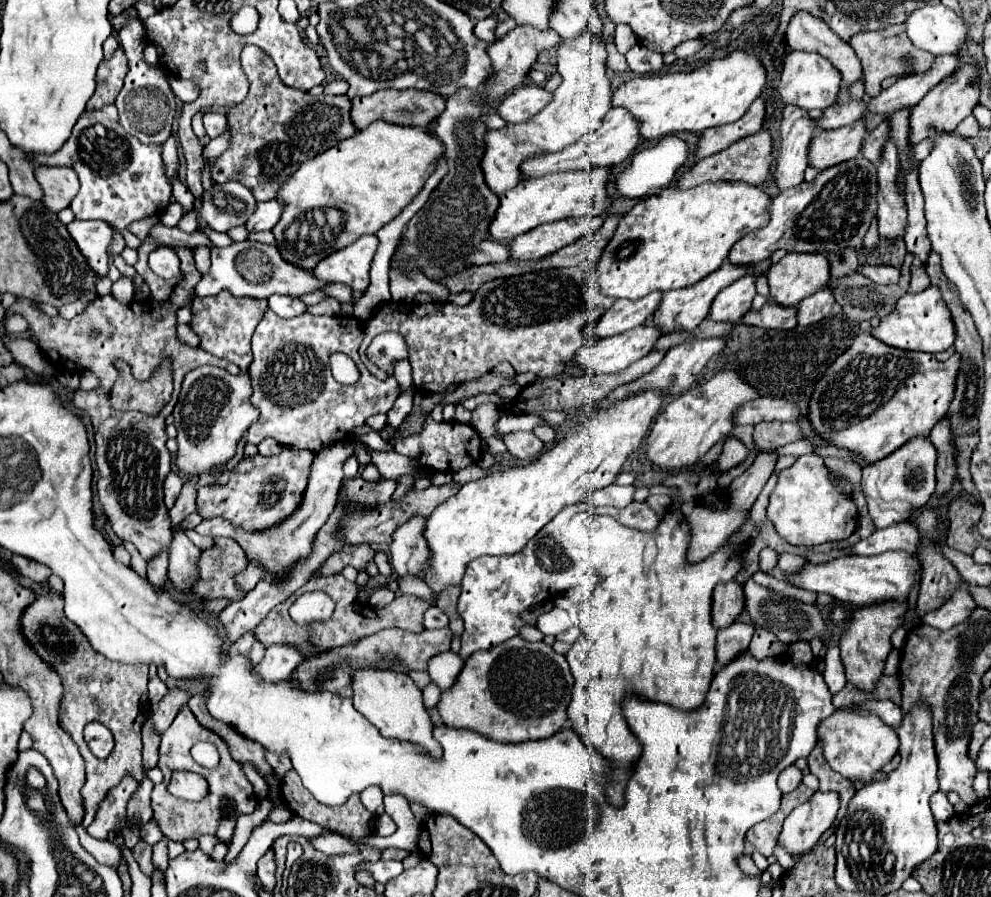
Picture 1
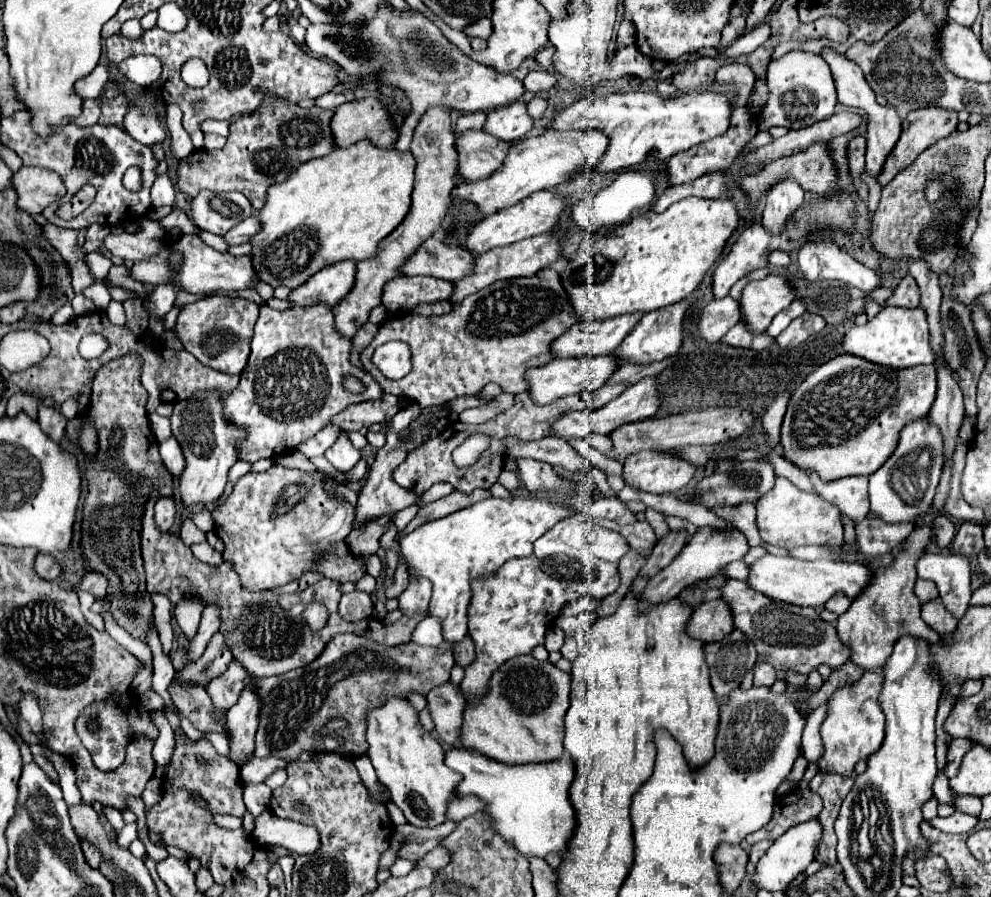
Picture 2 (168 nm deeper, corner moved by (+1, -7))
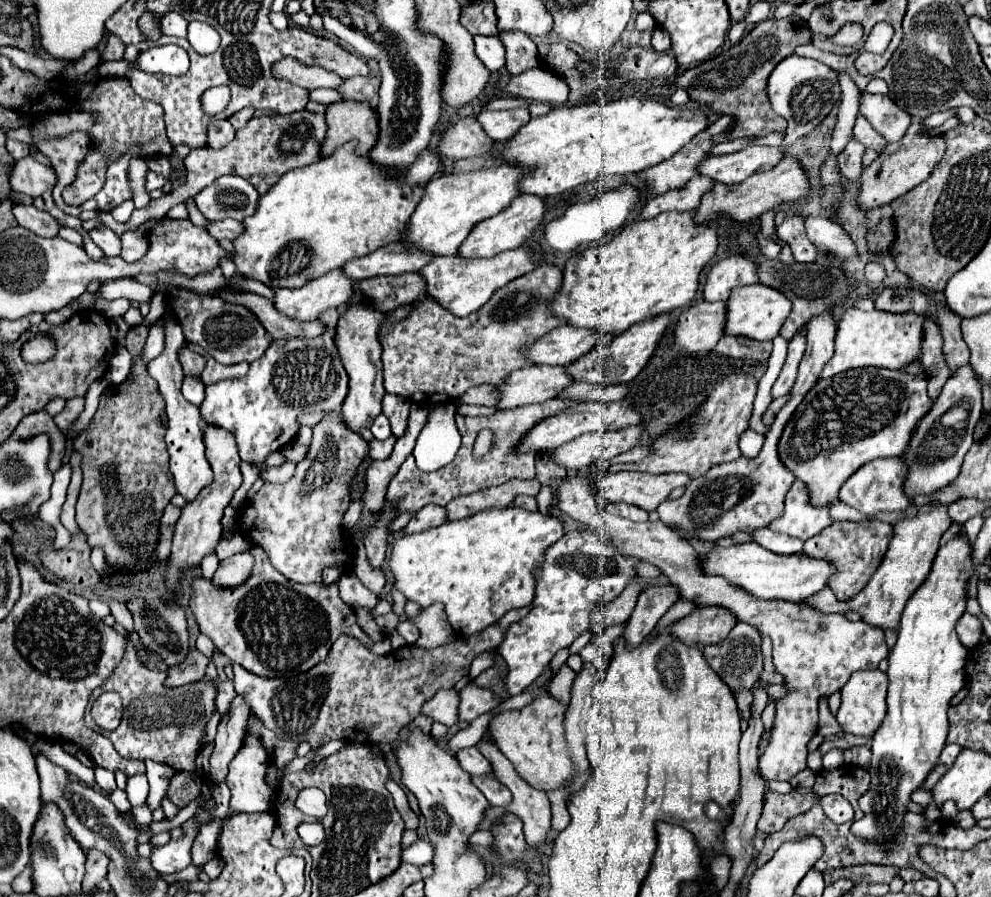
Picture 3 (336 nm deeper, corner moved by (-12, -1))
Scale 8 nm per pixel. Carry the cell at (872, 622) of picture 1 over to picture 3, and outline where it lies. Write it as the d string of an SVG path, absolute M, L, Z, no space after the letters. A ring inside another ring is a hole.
M923 505L919 513L911 519L903 519L895 523L895 537L889 545L887 557L863 589L863 593L855 595L851 601L839 601L831 589L823 589L813 595L813 599L807 599L809 605L823 613L846 613L857 611L861 615L863 623L869 623L873 627L879 627L883 631L899 629L899 619L905 603L909 597L923 585L927 575L931 573L931 565L935 561L935 555L939 551L939 541L943 533L951 527L951 517L947 515L945 507L931 507Z

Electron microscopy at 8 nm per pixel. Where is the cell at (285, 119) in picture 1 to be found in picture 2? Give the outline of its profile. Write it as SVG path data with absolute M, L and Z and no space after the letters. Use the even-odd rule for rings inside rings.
M270 99L258 111L240 117L230 125L230 137L218 151L196 149L178 163L178 185L182 193L194 197L202 189L214 191L240 191L248 197L254 209L262 209L266 191L270 185L284 181L298 163L324 157L334 151L330 135L332 111L310 107L300 109L298 105L282 99Z

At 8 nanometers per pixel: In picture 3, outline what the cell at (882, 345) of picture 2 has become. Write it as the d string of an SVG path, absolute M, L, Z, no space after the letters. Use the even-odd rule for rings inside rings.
M847 309L839 321L837 337L835 337L835 355L825 365L825 371L821 373L821 379L833 377L841 371L855 369L855 367L885 367L885 369L905 369L907 365L921 361L923 355L923 337L925 337L925 315L917 313L883 313L883 311L871 311L865 313L861 309Z

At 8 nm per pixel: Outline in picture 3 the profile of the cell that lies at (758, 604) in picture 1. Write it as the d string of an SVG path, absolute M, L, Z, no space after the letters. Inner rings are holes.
M565 475L557 487L557 501L559 501L561 511L565 511L567 515L571 515L579 523L583 523L586 529L597 534L605 531L613 539L613 545L619 547L620 553L639 557L643 561L657 565L669 577L669 581L679 587L683 599L695 601L697 605L723 605L723 607L731 609L739 621L745 621L745 623L753 625L755 629L759 629L761 633L769 635L769 639L773 643L773 665L775 665L777 673L781 673L785 677L785 687L789 689L789 693L787 693L787 697L777 699L777 715L775 715L775 725L771 731L771 743L767 747L767 753L763 753L759 759L759 769L765 779L777 779L777 781L791 781L799 771L803 771L807 767L807 763L805 763L807 743L817 733L817 701L819 701L819 697L823 697L823 695L829 697L833 691L841 689L853 671L877 669L879 661L887 657L885 633L881 629L875 629L875 627L863 623L863 621L851 623L845 619L845 615L821 613L815 607L805 605L805 603L763 601L763 599L751 597L751 593L745 593L745 589L731 585L725 577L707 575L701 567L701 559L699 559L697 551L685 539L681 539L673 529L663 525L663 521L633 523L633 521L627 521L623 517L612 515L604 510L595 511L595 495L591 489L591 481L583 475L573 475L573 477Z

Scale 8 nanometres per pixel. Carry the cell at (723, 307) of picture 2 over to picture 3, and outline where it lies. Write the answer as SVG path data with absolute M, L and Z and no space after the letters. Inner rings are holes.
M701 301L679 315L675 327L675 349L687 353L707 353L725 335L727 303Z

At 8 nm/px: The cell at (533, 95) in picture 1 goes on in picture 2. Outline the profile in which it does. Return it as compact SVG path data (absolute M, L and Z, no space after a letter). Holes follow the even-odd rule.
M516 101L512 105L490 111L482 127L482 131L502 141L518 141L530 129L532 129L532 117L528 115L524 101Z

